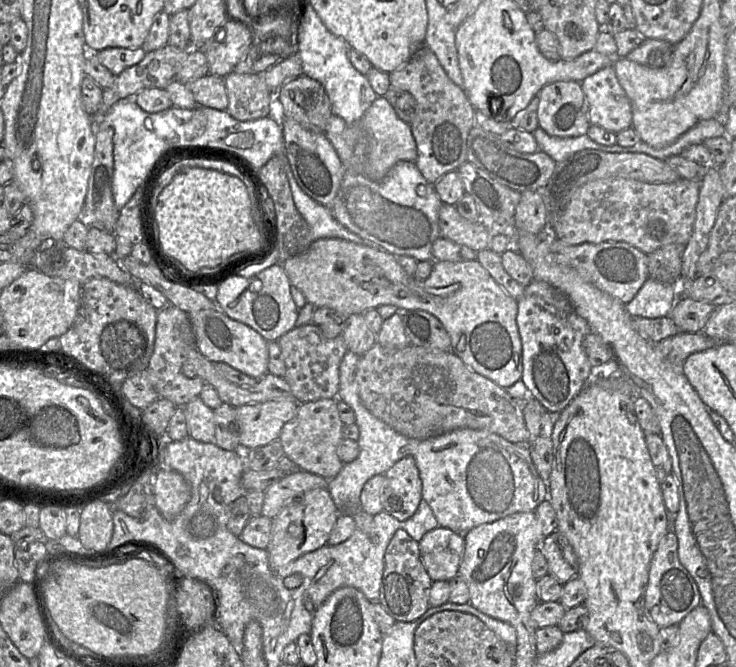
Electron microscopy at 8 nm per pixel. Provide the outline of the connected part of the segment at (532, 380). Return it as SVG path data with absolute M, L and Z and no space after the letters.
M533 279L518 299L517 325L522 342L522 380L528 394L536 398L550 413L559 415L588 384L591 364L583 347L583 339L591 333L588 322L579 316L569 299L544 281Z

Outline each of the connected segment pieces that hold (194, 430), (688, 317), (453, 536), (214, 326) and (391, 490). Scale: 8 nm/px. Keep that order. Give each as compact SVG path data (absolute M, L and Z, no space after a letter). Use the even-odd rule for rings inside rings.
M197 397L184 406L189 437L204 443L215 442L214 412Z
M683 297L673 306L670 317L681 332L702 332L716 306Z
M437 527L418 542L422 563L432 581L450 581L458 575L464 552L464 536Z
M220 308L188 313L197 349L213 363L225 363L253 378L260 379L268 373L268 342L251 327L229 318Z
M413 456L397 461L385 474L381 490L383 510L399 521L414 515L422 499L422 481Z

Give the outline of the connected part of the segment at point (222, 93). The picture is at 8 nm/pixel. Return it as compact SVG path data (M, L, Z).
M208 74L188 85L198 106L224 111L228 107L225 77Z

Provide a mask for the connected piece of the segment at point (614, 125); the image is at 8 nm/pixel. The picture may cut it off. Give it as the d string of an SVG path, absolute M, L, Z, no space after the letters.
M612 65L581 81L590 124L618 133L632 126L632 107Z

